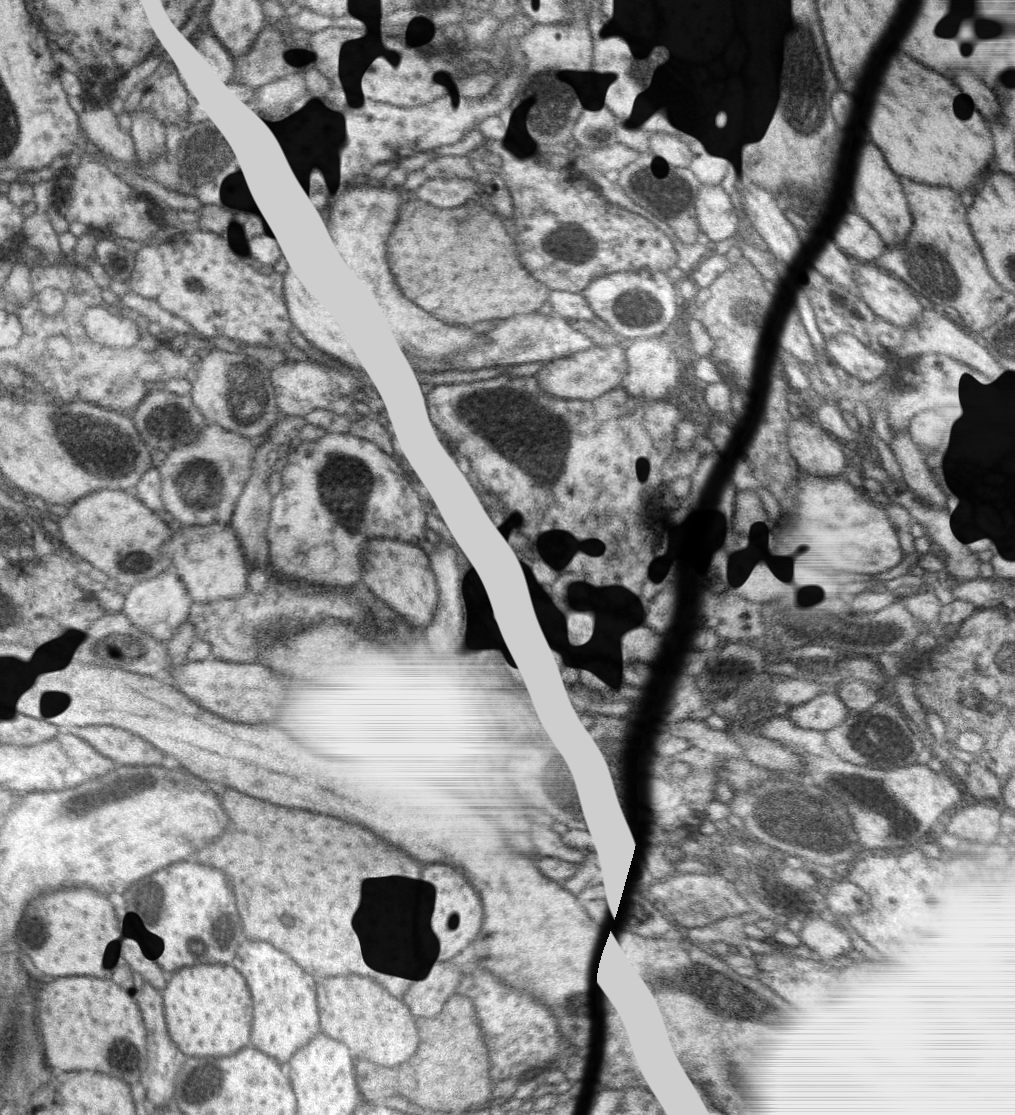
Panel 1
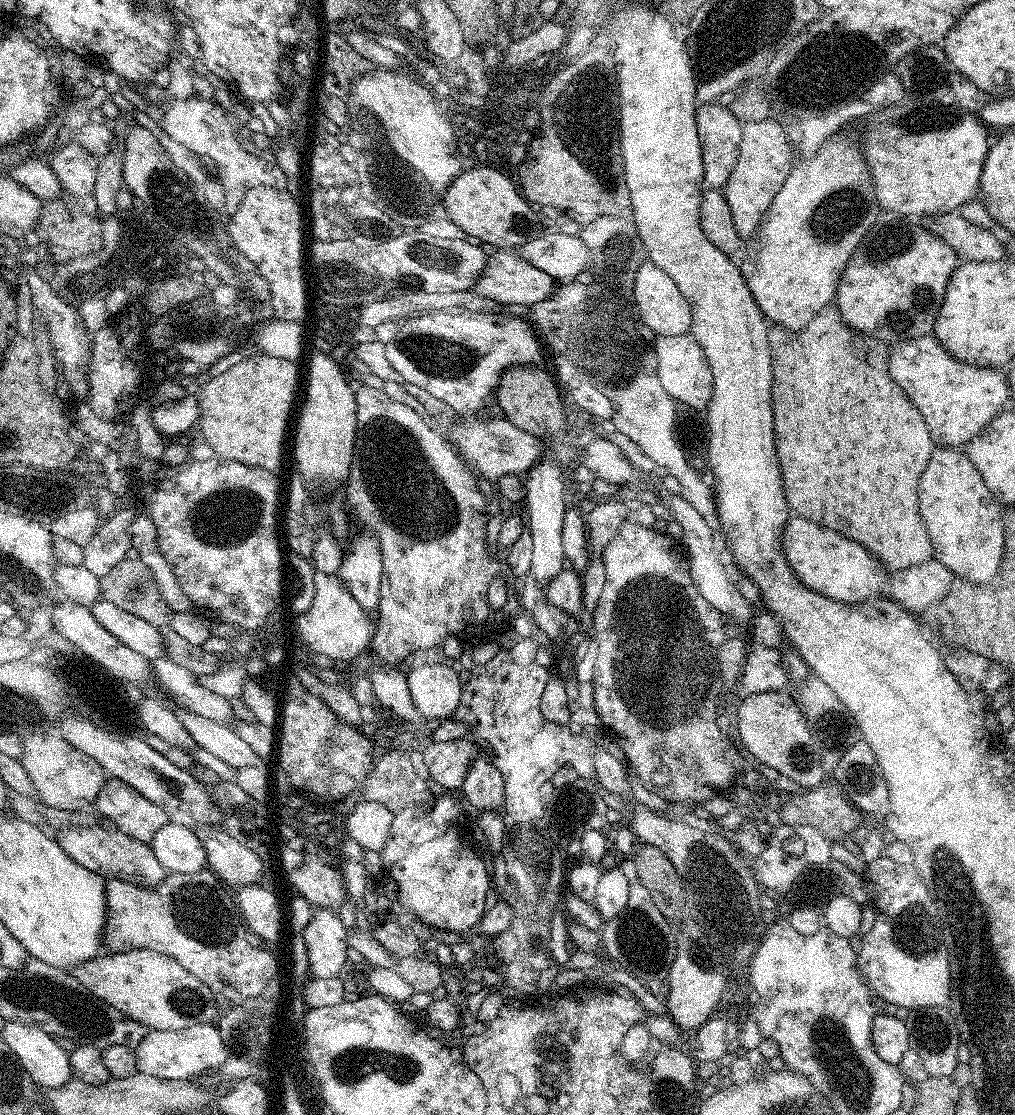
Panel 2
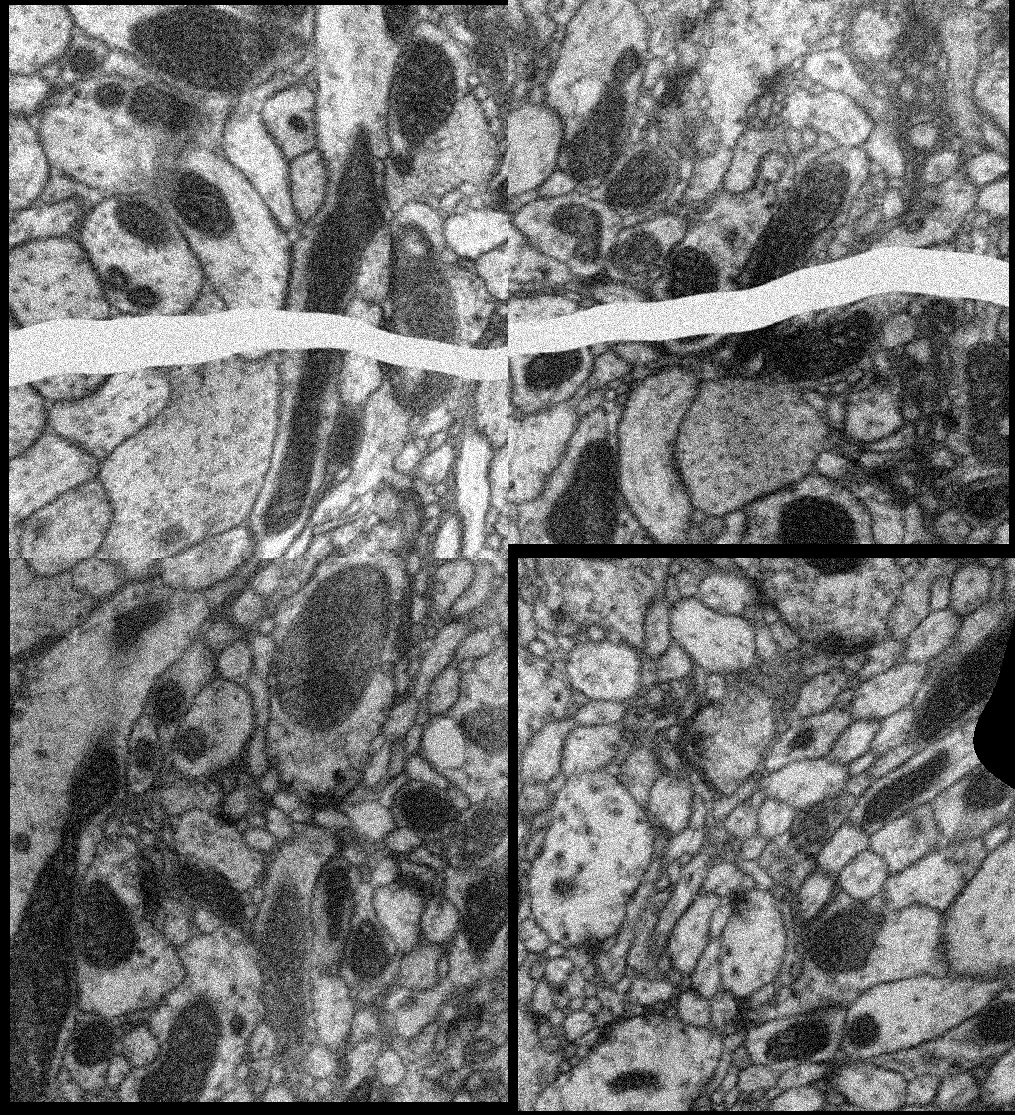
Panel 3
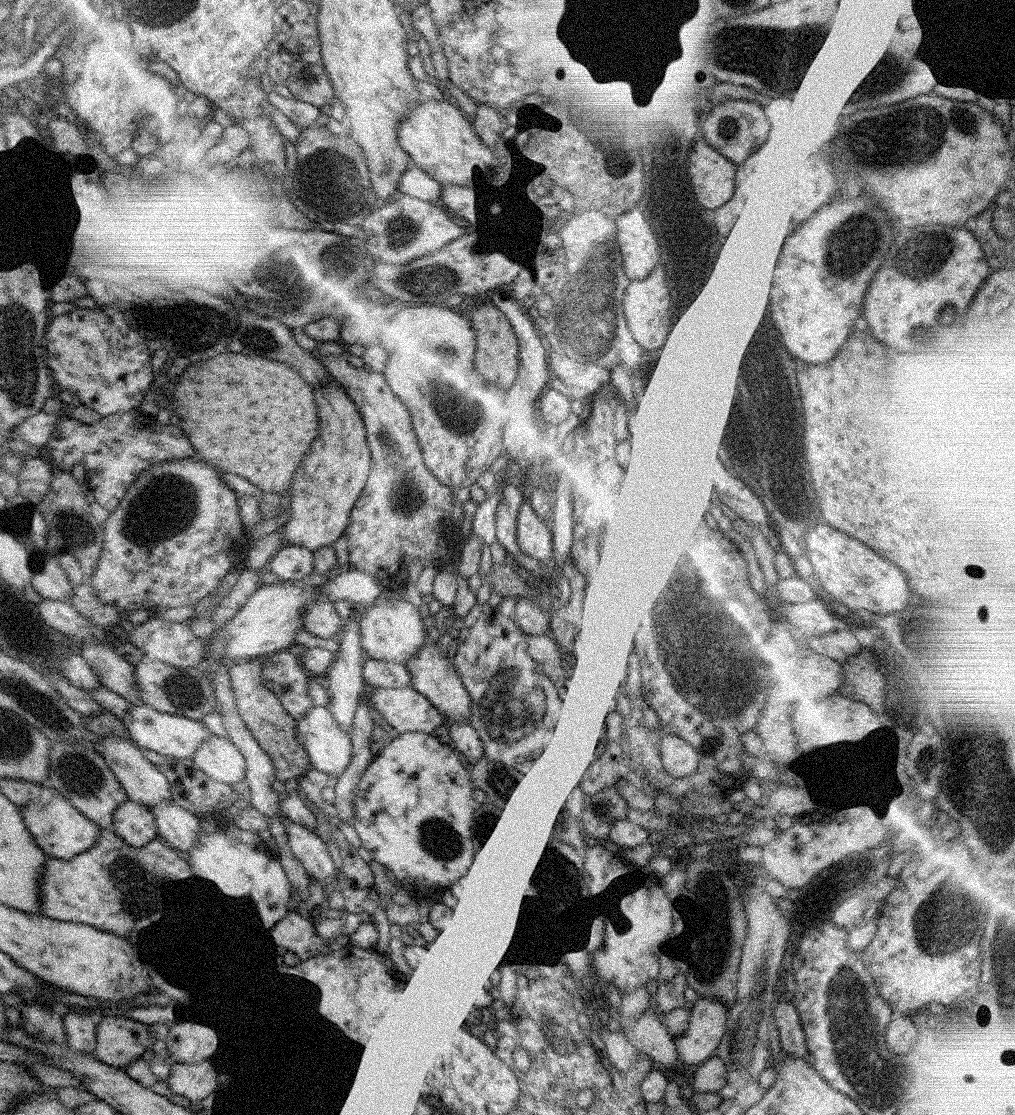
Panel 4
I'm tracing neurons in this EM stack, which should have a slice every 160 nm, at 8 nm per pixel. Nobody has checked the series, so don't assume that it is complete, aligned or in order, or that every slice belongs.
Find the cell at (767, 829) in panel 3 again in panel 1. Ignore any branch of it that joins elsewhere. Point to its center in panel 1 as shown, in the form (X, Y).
(861, 363)

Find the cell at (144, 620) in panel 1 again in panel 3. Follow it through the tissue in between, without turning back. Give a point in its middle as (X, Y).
(472, 234)

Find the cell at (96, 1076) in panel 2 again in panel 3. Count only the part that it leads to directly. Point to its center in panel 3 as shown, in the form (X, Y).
(958, 1092)

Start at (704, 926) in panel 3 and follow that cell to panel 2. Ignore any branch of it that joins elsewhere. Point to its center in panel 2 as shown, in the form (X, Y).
(325, 940)

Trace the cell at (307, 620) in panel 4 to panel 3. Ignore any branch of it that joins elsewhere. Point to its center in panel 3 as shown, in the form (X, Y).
(675, 665)

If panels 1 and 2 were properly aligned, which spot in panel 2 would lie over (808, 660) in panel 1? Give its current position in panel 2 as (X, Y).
(564, 875)

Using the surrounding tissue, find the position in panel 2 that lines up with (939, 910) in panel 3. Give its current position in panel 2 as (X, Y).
(93, 873)

